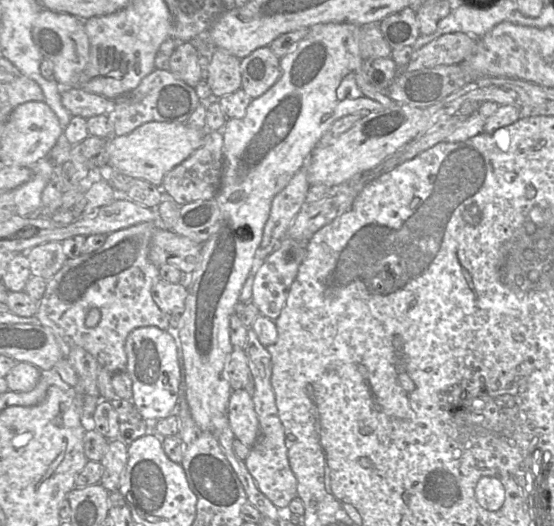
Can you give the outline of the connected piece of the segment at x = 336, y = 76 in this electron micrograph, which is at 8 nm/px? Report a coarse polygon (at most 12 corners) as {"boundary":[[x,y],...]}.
{"boundary":[[312,26],[229,118],[219,229],[175,330],[194,421],[227,425],[230,317],[274,197],[336,120],[397,104],[360,26]]}

